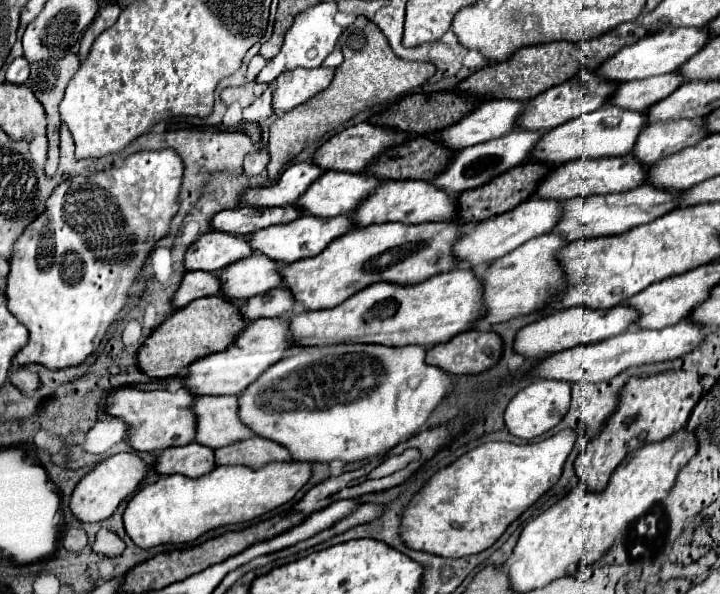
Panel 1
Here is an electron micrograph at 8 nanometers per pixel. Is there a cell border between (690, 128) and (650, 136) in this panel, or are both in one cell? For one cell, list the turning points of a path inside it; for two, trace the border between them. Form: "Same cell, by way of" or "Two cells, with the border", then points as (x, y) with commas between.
Same cell, by way of (670, 141)

